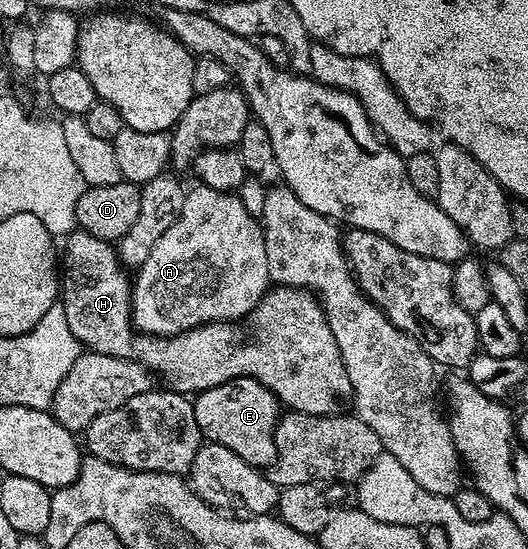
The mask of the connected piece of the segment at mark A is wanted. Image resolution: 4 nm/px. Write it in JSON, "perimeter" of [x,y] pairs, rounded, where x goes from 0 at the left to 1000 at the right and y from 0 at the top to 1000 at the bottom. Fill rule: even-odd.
{"perimeter":[[[381,333],[369,339],[367,346],[362,342],[354,350],[333,406],[303,428],[295,450],[288,450],[288,464],[259,485],[261,506],[252,506],[246,530],[246,566],[250,590],[263,608],[330,614],[405,585],[449,587],[473,572],[498,536],[513,525],[508,457],[491,397],[479,395],[443,352],[409,348]]]}

